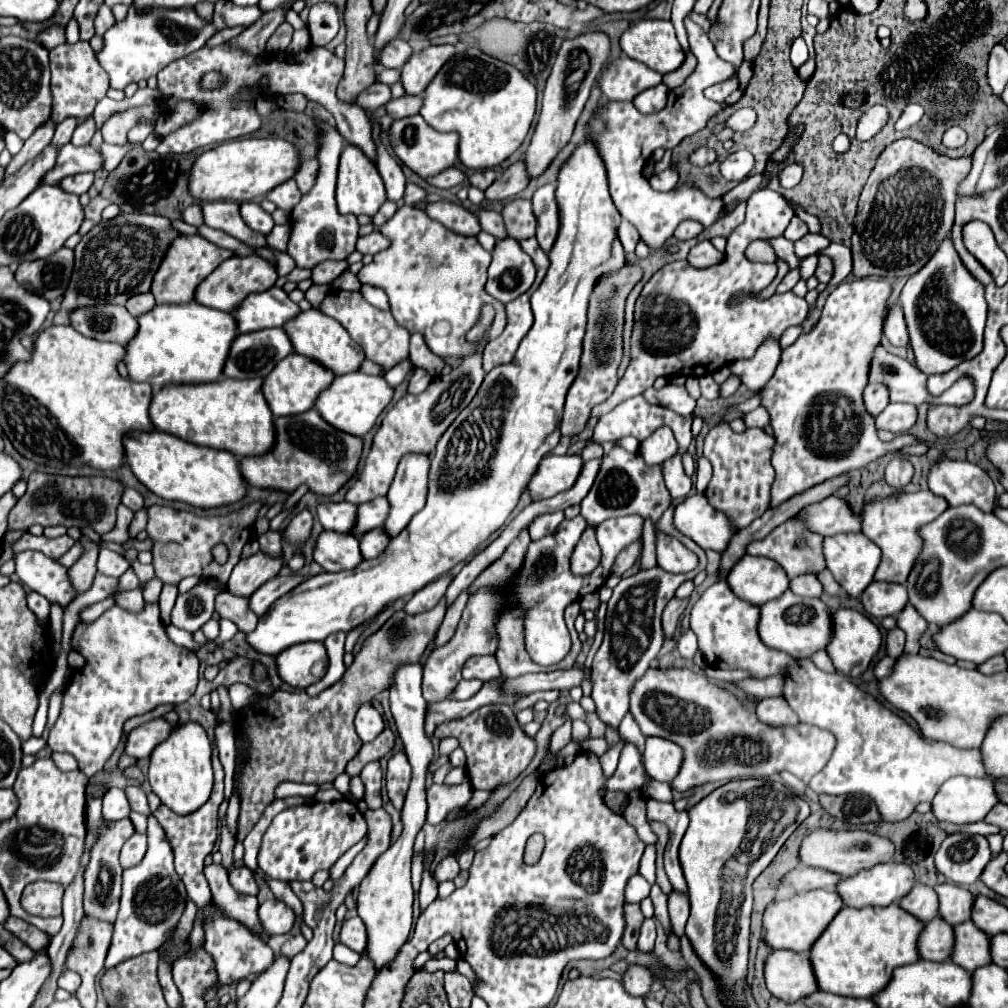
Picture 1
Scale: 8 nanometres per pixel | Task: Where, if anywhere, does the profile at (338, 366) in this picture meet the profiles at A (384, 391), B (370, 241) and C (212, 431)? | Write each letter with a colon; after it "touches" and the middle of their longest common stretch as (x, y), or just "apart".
A: touches (346, 373)
B: apart
C: apart

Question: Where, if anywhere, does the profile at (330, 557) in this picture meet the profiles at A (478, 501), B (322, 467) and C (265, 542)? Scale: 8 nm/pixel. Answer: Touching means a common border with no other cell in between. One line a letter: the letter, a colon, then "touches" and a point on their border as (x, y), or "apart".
A: touches (343, 570)
B: apart
C: apart

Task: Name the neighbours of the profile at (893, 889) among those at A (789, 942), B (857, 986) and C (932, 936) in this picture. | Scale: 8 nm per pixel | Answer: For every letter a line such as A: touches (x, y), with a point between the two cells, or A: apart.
A: touches (839, 896)
B: touches (870, 905)
C: apart

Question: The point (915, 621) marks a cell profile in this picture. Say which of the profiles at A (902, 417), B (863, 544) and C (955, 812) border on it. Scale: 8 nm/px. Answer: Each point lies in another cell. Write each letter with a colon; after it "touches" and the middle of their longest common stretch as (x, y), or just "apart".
A: apart
B: apart
C: apart

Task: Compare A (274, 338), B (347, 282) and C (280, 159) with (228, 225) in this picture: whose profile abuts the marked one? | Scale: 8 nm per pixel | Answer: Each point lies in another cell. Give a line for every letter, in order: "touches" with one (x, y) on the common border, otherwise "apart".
A: apart
B: apart
C: touches (221, 200)

